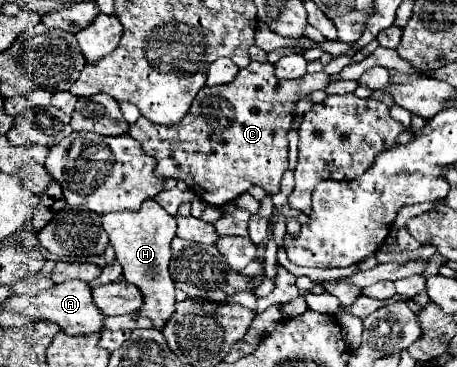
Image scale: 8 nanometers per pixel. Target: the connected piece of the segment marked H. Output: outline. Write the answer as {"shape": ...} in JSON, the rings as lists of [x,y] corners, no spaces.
{"shape":[[[146,199],[140,211],[116,211],[102,215],[102,227],[116,249],[116,259],[122,265],[126,283],[132,283],[142,293],[138,315],[148,317],[154,329],[162,329],[174,313],[174,281],[168,273],[170,243],[176,235],[176,219],[168,215],[154,199]]]}

